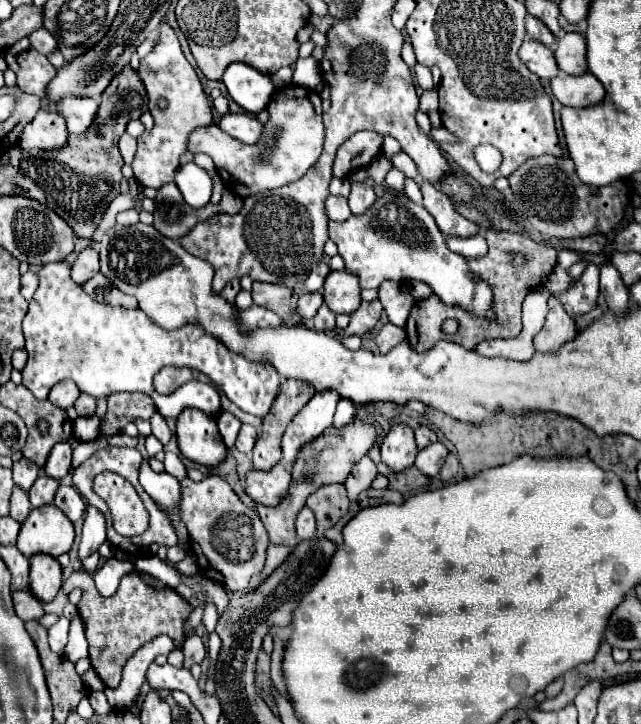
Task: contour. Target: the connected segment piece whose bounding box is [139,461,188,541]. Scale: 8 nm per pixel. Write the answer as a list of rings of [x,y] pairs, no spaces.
[[[147,461],[142,462],[139,469],[139,482],[144,491],[152,497],[159,505],[164,505],[176,525],[176,535],[184,541],[188,539],[188,531],[184,527],[184,523],[178,517],[178,497],[180,497],[180,483],[176,477],[172,477],[170,473],[154,473]]]

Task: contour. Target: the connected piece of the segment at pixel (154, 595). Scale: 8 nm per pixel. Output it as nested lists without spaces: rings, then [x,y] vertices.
[[[78,571],[72,573],[70,579],[62,585],[66,595],[72,591],[72,587],[80,587],[84,591],[78,603],[78,613],[84,619],[92,667],[106,687],[118,687],[126,659],[156,635],[166,633],[178,645],[178,649],[182,647],[184,619],[192,613],[192,607],[174,589],[156,581],[154,577],[136,571],[128,573],[126,577],[122,577],[114,597],[102,597],[94,587],[92,577],[86,571]]]

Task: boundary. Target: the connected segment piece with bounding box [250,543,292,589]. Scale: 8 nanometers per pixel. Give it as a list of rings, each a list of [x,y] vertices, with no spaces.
[[[271,543],[269,544],[269,547],[267,549],[267,558],[265,562],[265,566],[263,571],[254,577],[252,579],[252,583],[250,583],[250,589],[252,587],[256,587],[262,579],[265,579],[268,577],[268,575],[271,575],[276,568],[278,568],[290,555],[292,552],[292,548],[287,546],[273,546]]]

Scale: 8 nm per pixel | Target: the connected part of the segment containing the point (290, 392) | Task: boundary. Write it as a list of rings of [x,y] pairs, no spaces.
[[[284,379],[268,415],[262,419],[262,431],[254,445],[254,469],[268,471],[280,461],[282,433],[288,421],[312,399],[314,393],[316,389],[312,389],[308,381]]]

